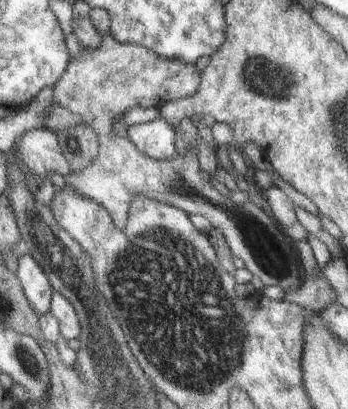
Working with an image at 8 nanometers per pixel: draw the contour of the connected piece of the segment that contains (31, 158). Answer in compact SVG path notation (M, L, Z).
M34 128L19 136L16 143L20 160L24 162L22 166L38 174L42 179L49 172L60 174L72 172L72 165L61 151L56 132Z

